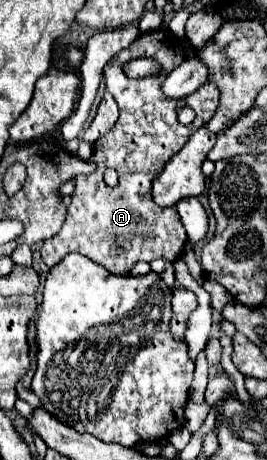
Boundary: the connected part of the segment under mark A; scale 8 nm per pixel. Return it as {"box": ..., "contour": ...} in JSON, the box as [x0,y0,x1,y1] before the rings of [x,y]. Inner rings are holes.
{"box":[41,28,219,276],"contour":[[[159,28],[141,34],[127,50],[121,50],[105,66],[103,76],[107,82],[107,90],[115,96],[121,116],[115,126],[94,144],[93,156],[89,160],[96,164],[95,174],[75,178],[75,192],[71,194],[67,220],[61,232],[43,242],[41,258],[49,268],[57,266],[67,254],[79,252],[105,266],[111,274],[127,276],[139,260],[151,262],[155,258],[165,258],[167,262],[175,262],[183,254],[187,234],[183,230],[177,208],[157,206],[151,196],[151,182],[157,174],[161,174],[167,160],[183,148],[187,138],[215,116],[215,110],[219,106],[217,86],[213,82],[206,83],[186,98],[186,104],[197,112],[197,118],[189,126],[179,124],[175,110],[179,104],[185,104],[185,100],[167,102],[167,98],[163,98],[161,86],[163,76],[167,76],[185,58],[185,46],[171,32]],[[141,56],[161,62],[161,74],[139,80],[128,78],[123,72],[123,65]],[[105,168],[115,168],[119,172],[117,188],[109,188],[103,182]]]}

